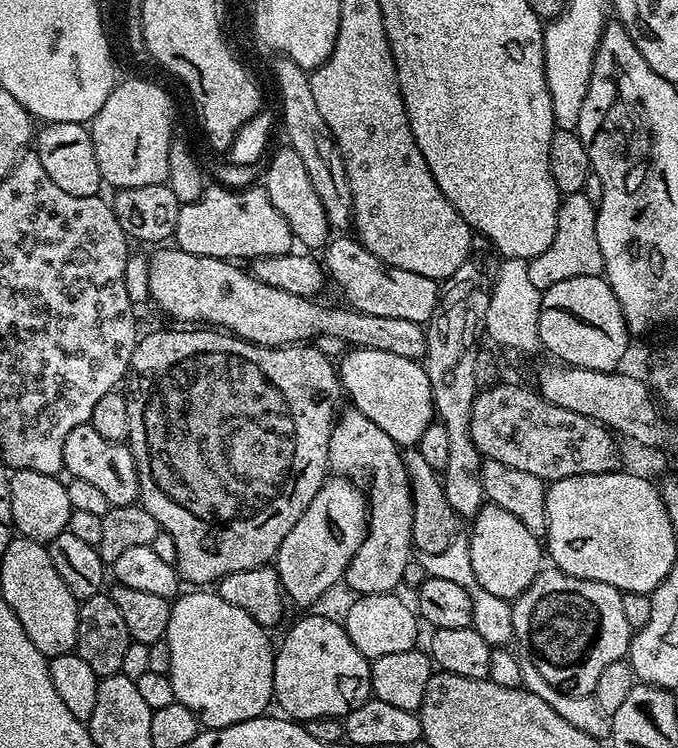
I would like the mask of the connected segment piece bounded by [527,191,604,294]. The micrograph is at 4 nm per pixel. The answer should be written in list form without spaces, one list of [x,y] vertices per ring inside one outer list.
[[[583,192],[564,196],[558,210],[558,226],[554,230],[554,242],[534,259],[527,261],[530,280],[540,293],[554,286],[554,282],[566,282],[566,278],[586,278],[603,273],[604,259],[598,246],[598,226],[596,225],[597,205],[590,202]]]

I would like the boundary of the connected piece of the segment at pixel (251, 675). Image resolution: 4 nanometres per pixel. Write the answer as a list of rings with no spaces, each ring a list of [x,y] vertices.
[[[185,591],[172,604],[166,637],[170,646],[168,677],[174,686],[176,703],[189,708],[205,729],[234,726],[238,722],[265,715],[274,700],[274,644],[268,641],[269,633],[258,622],[254,622],[246,610],[238,610],[238,606],[226,602],[215,591],[188,591],[192,592]]]

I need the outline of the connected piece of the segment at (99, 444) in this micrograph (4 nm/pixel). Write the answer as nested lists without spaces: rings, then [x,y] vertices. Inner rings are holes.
[[[92,423],[74,426],[74,430],[66,434],[66,446],[62,446],[62,458],[64,472],[73,480],[91,482],[93,486],[98,486],[98,491],[108,499],[109,505],[126,506],[139,501],[138,470],[127,443],[102,438],[102,434],[94,430]]]

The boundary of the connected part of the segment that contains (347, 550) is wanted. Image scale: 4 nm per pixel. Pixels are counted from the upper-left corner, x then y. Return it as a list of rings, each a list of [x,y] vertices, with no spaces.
[[[333,475],[325,479],[323,486],[314,494],[314,502],[306,506],[302,518],[294,522],[290,534],[278,546],[274,567],[283,595],[292,600],[300,610],[308,610],[332,587],[343,581],[344,572],[350,566],[358,546],[368,533],[368,497],[355,479]]]

